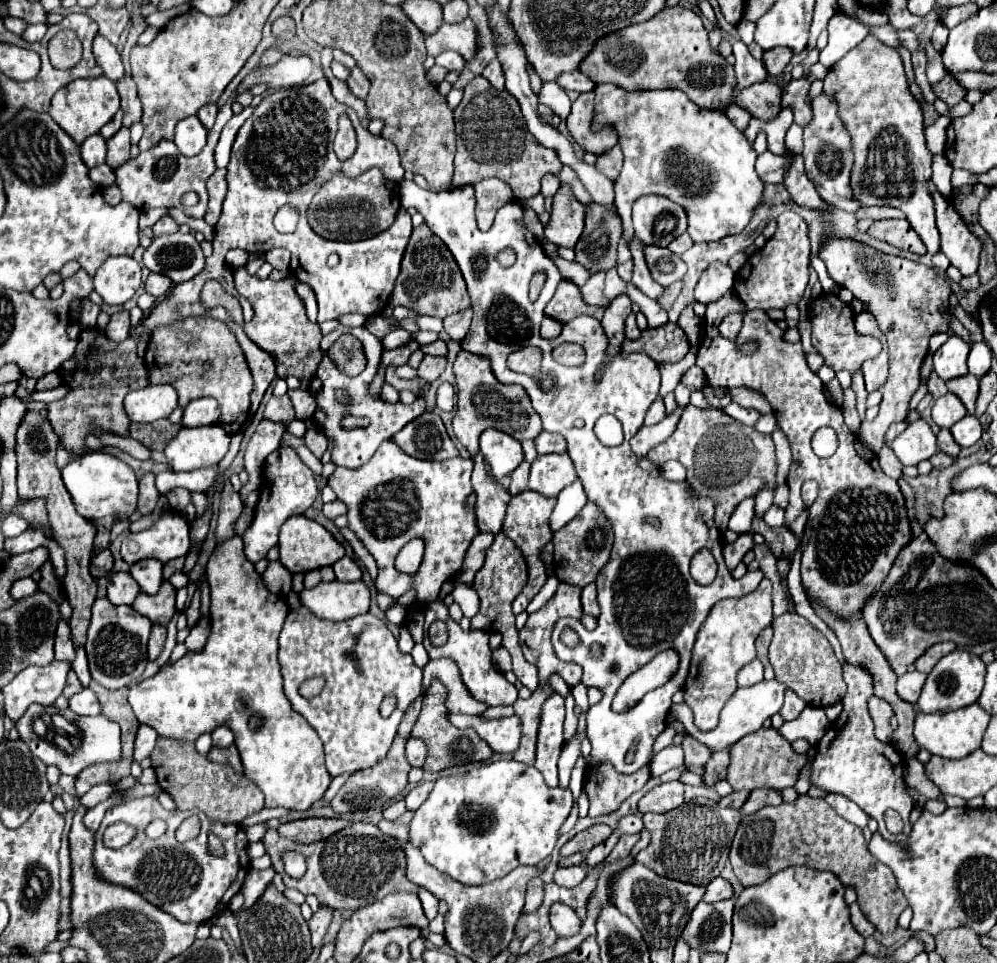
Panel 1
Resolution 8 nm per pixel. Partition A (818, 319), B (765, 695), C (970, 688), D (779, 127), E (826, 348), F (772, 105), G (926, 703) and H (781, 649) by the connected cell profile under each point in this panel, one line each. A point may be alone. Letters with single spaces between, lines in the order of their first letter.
A E
B
C G
D
F
H

